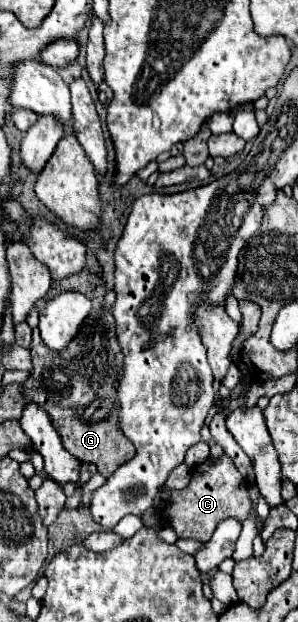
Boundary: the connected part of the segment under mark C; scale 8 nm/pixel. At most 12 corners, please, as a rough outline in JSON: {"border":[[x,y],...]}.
{"border":[[228,456],[194,468],[162,512],[178,538],[208,542],[252,500]]}

